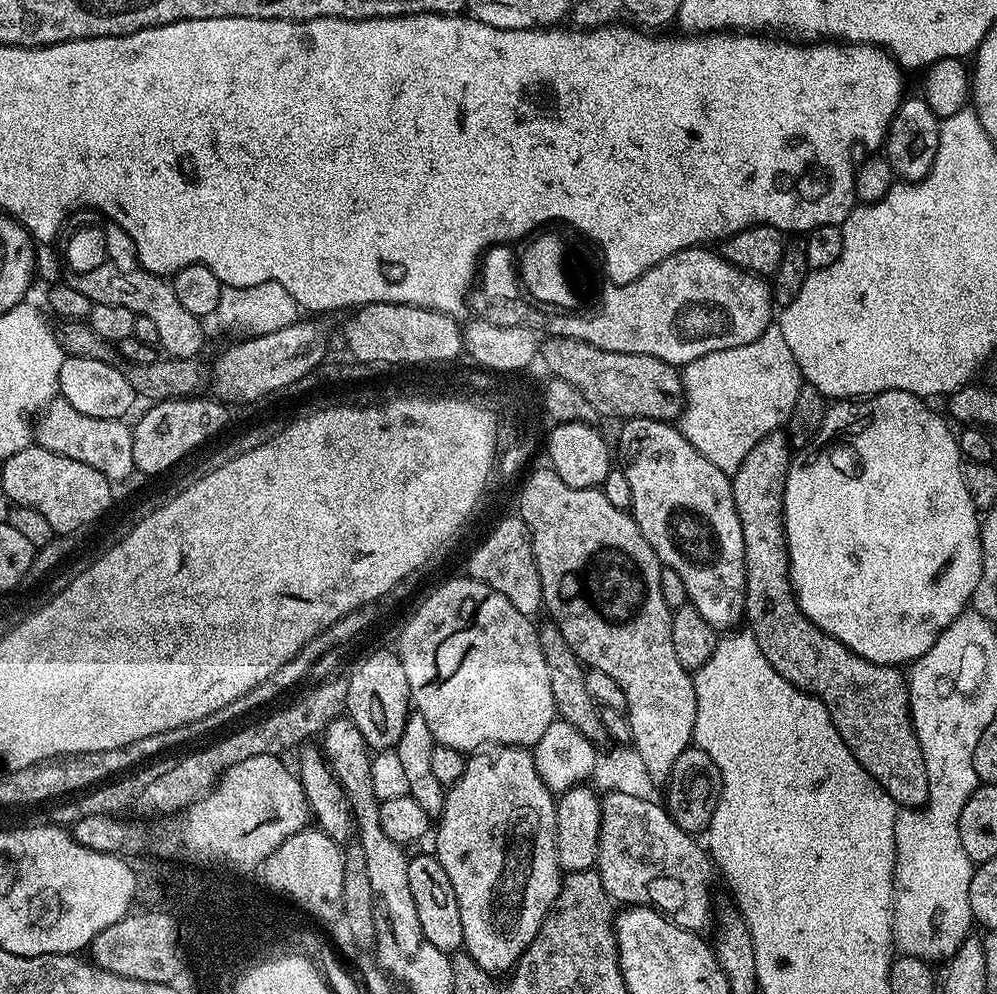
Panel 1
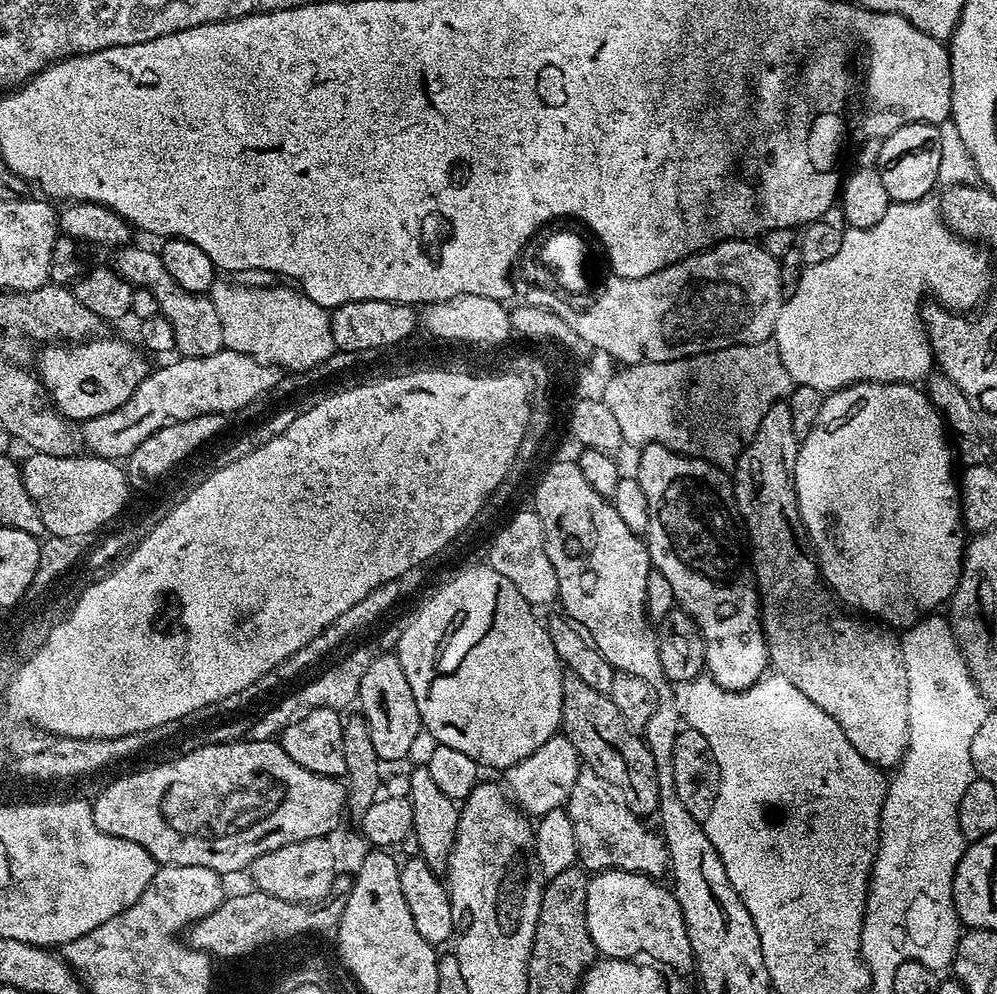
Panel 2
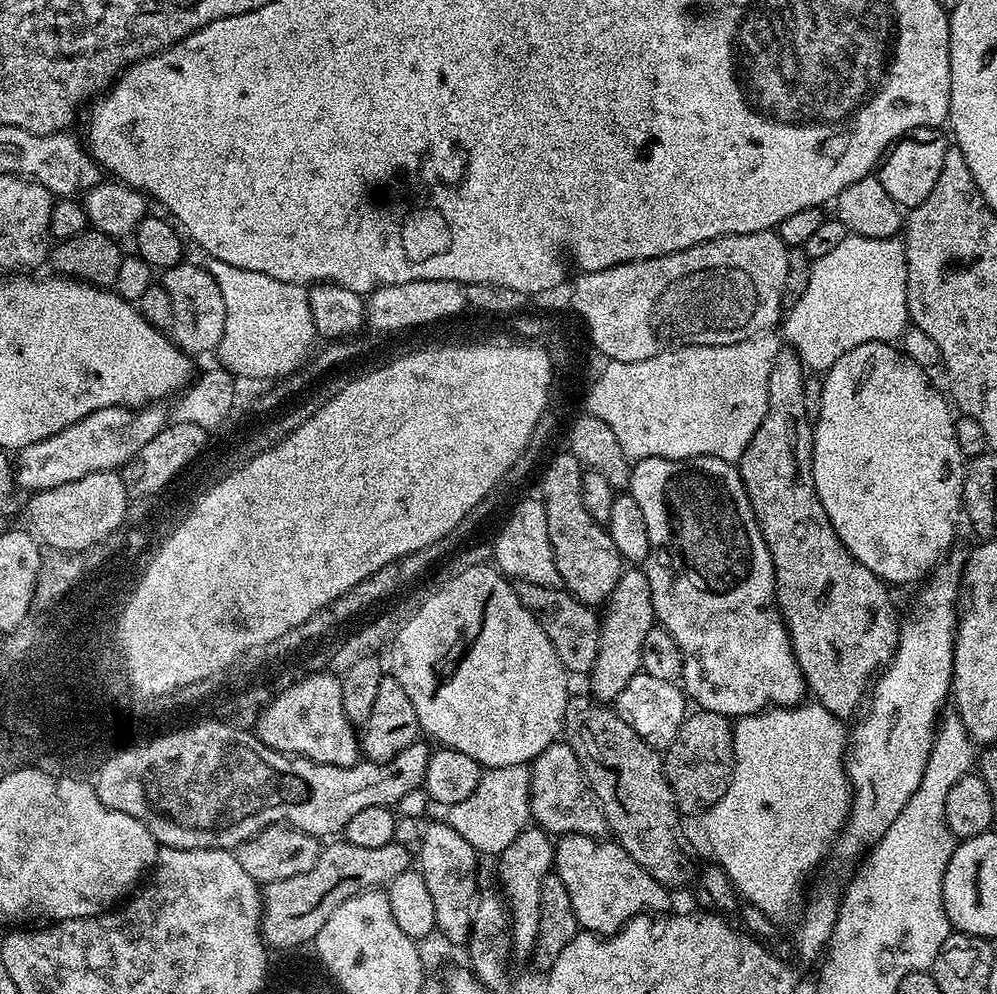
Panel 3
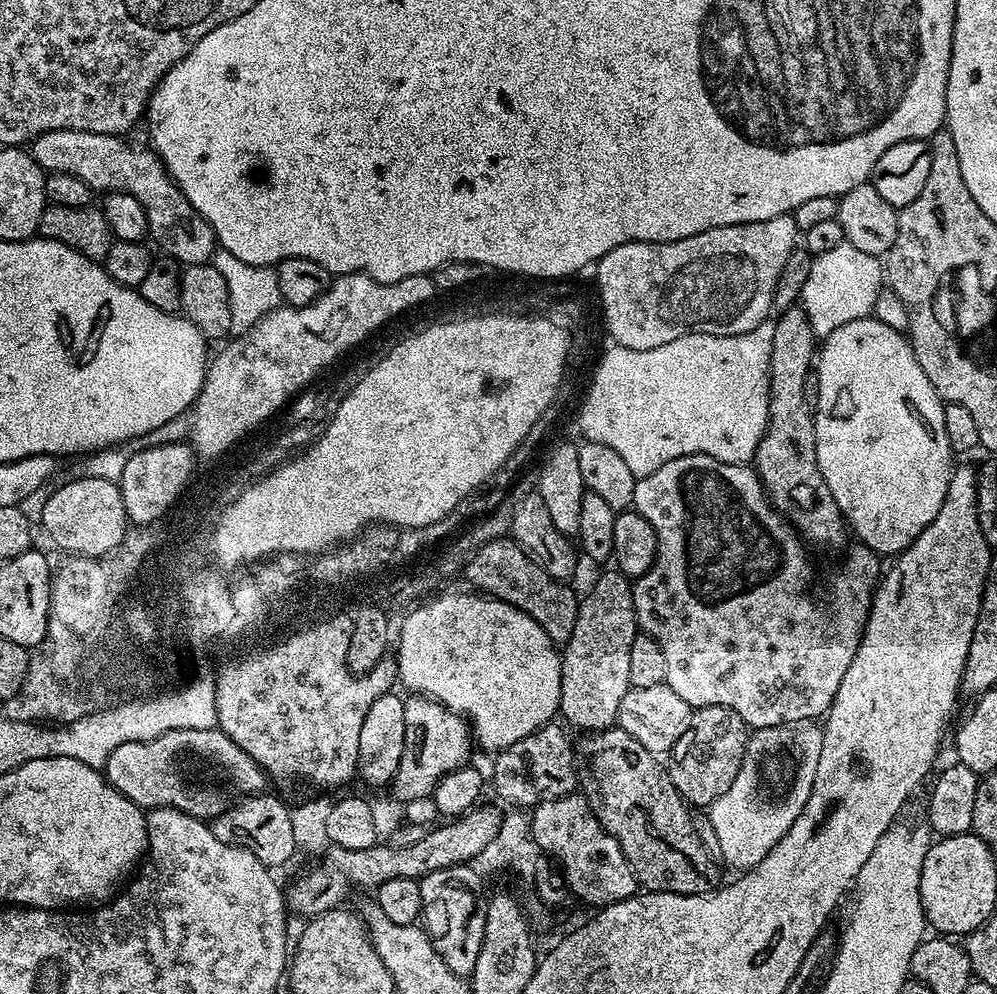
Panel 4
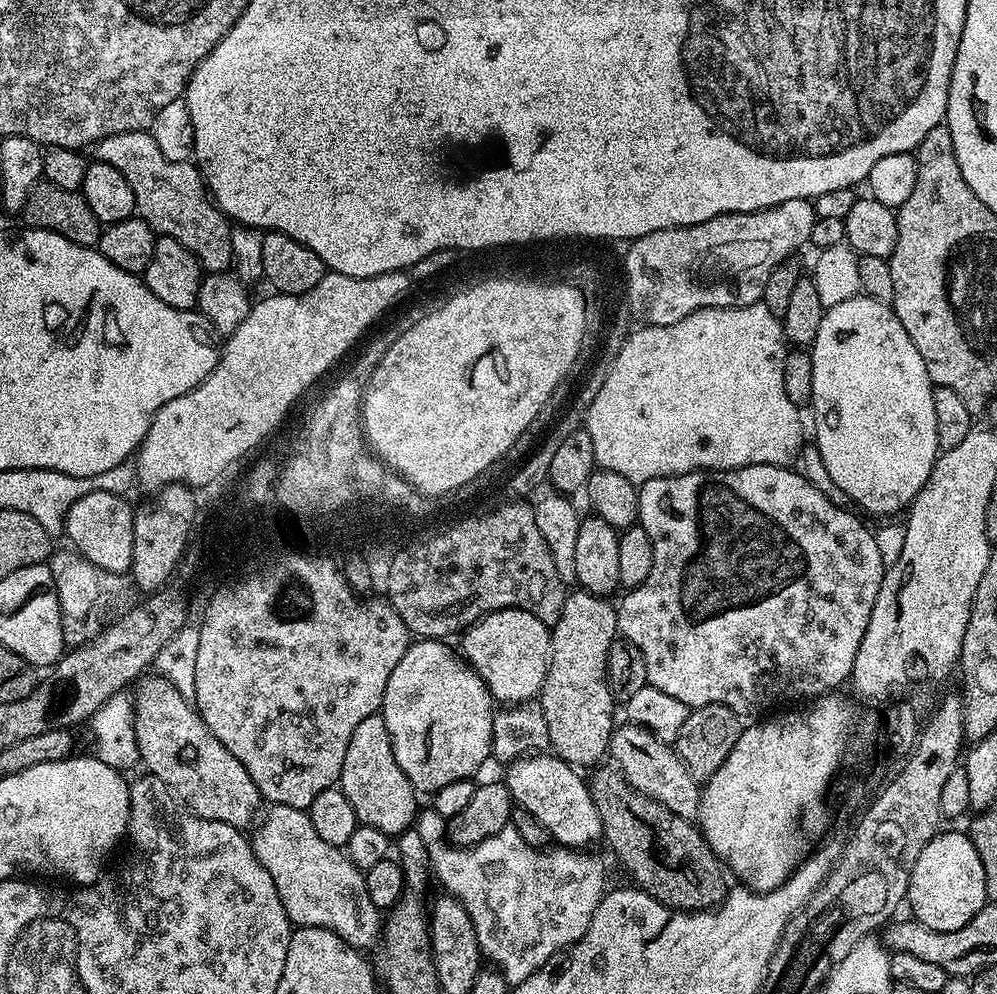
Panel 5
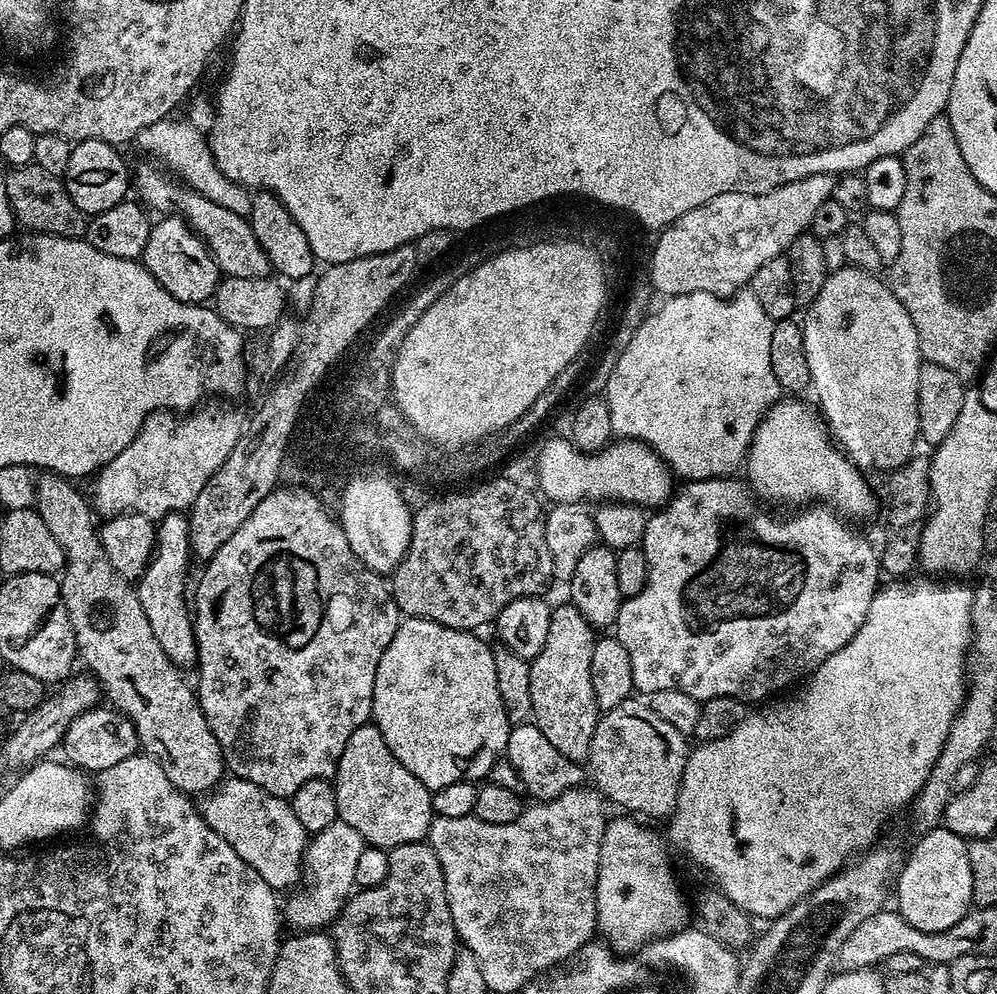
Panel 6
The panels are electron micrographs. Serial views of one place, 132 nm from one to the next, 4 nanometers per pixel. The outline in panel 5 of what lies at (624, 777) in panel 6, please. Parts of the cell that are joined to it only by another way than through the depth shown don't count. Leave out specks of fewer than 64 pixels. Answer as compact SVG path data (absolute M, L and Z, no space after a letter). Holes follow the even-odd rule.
M624 722L621 728L619 725L612 733L610 760L613 760L611 763L618 769L624 781L634 786L634 790L664 804L666 810L678 814L683 820L695 821L699 817L702 792L698 781L690 774L671 743L659 740L655 734L634 723Z

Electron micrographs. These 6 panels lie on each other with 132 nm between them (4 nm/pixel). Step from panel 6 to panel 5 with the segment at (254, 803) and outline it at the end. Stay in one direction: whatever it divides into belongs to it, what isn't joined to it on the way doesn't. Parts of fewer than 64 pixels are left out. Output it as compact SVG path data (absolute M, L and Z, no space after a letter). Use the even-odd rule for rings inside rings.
M275 804L268 811L270 814L259 821L261 824L252 834L250 843L256 860L274 880L288 920L297 927L329 928L357 950L368 950L372 943L373 947L382 936L382 912L370 902L370 894L366 894L364 872L341 849L330 846L330 842L320 837L305 809Z

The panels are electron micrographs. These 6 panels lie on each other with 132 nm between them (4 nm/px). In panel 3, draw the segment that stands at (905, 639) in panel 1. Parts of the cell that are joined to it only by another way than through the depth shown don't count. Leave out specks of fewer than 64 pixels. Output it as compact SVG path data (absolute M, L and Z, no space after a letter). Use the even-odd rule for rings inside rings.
M875 340L862 342L862 346L854 346L834 366L827 369L823 377L822 410L814 420L814 435L812 437L812 477L814 486L818 490L818 498L838 534L838 538L850 550L850 554L866 570L880 577L885 584L912 584L923 581L941 563L944 551L952 544L956 536L956 519L962 516L962 501L964 498L964 470L966 458L958 450L958 438L954 438L954 412L949 401L928 381L929 373L917 366L908 357L908 353L901 350L895 343Z

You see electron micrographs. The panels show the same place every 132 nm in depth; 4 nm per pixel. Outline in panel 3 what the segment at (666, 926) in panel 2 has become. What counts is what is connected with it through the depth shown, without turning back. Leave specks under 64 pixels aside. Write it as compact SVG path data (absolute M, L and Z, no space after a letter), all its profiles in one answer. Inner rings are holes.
M564 834L555 841L554 847L554 874L566 885L577 925L583 931L611 934L623 928L633 916L669 911L669 889L638 866L638 862L634 862L634 858L630 858L630 854L611 839Z

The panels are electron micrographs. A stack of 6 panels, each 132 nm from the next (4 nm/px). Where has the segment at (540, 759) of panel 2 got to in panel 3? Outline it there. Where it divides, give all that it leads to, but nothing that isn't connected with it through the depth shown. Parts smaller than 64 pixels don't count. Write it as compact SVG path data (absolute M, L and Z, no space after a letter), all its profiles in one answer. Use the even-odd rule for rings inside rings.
M525 765L487 769L470 798L446 809L446 822L474 846L477 853L499 854L530 824L530 772Z

